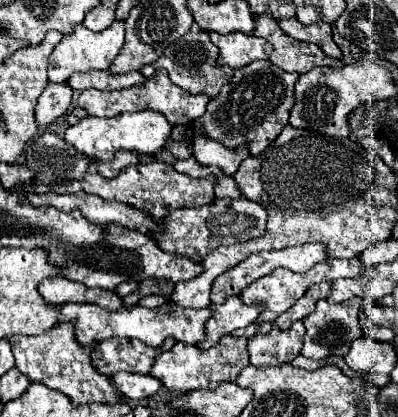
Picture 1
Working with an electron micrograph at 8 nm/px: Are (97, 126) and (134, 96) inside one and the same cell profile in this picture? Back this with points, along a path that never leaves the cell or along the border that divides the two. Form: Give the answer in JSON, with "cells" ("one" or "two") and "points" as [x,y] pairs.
{"cells":"two","points":[[89,116],[116,117],[126,112],[151,110],[163,113],[169,120],[169,123],[174,126]]}

